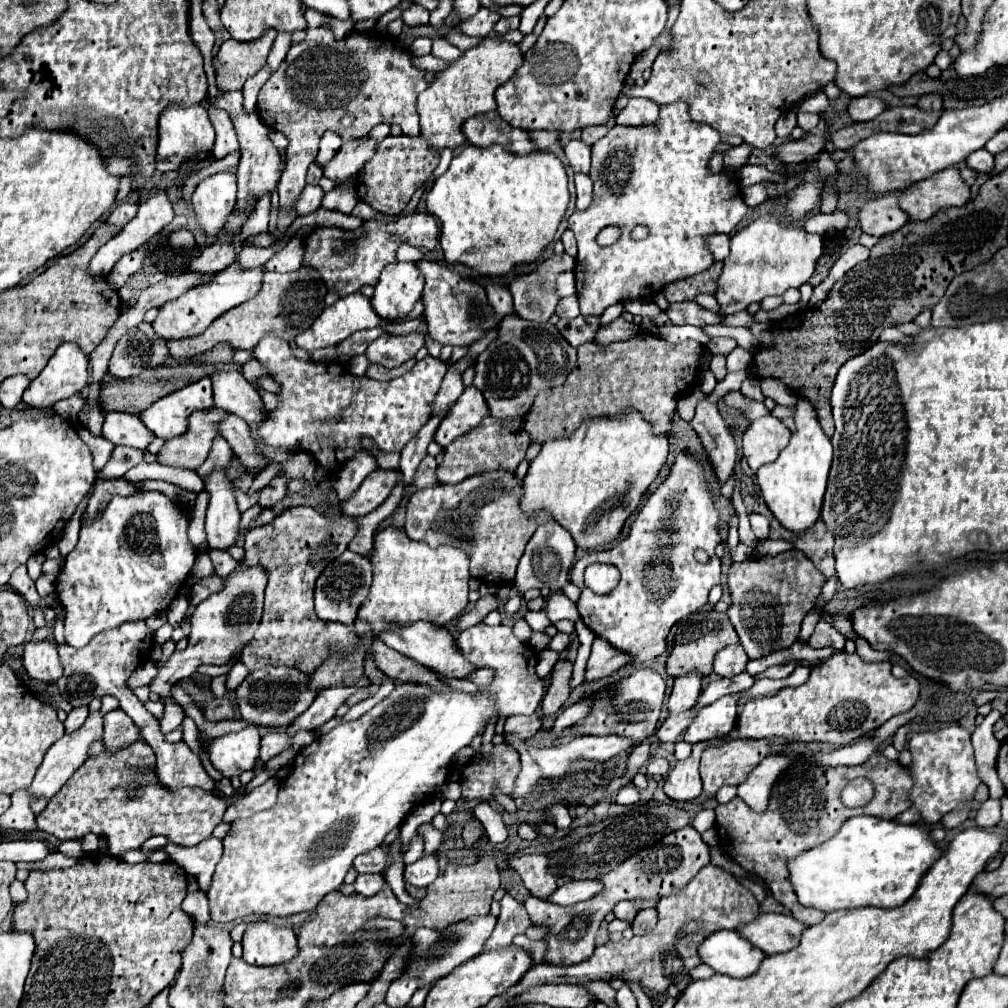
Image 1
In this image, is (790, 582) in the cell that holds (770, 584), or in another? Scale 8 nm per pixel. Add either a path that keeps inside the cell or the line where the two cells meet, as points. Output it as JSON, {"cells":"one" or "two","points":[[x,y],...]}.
{"cells":"one","points":[[780,576]]}

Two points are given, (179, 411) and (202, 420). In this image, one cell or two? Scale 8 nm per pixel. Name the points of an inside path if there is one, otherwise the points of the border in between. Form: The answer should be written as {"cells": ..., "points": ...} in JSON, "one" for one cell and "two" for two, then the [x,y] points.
{"cells":"two","points":[[166,440],[185,434],[189,415],[192,415],[193,411],[214,408]]}

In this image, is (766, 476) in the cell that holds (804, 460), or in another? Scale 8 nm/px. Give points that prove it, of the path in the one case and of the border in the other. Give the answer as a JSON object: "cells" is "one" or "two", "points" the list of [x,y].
{"cells":"one","points":[[794,467]]}

